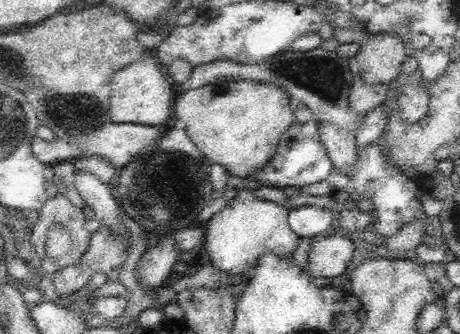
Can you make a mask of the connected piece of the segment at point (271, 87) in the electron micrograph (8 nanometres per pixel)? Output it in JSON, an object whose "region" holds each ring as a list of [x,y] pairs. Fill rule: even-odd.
{"region":[[[220,76],[212,83],[201,88],[189,89],[174,97],[174,113],[178,124],[183,124],[192,143],[213,164],[224,166],[230,175],[254,177],[256,171],[264,167],[276,153],[280,138],[294,124],[294,110],[290,103],[288,90],[272,83],[260,83],[252,80],[234,80]]]}

